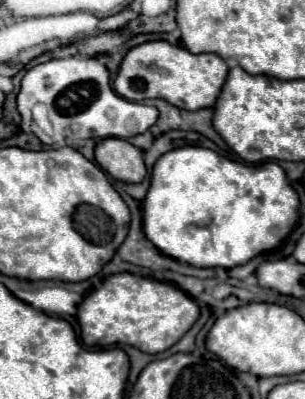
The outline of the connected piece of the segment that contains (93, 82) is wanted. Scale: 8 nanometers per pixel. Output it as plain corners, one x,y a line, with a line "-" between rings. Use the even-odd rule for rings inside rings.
94,57
52,59
48,63
40,63
32,67
22,79
22,87
18,93
18,111
22,115
22,121
34,127
34,135
46,145
54,145
64,139
136,137
136,135
146,133
158,121
158,115
160,115
156,107
132,103
120,97
112,89
108,67
-
36,103
44,103
48,107
48,115
54,127
52,135
46,135
40,127
32,123
32,107

